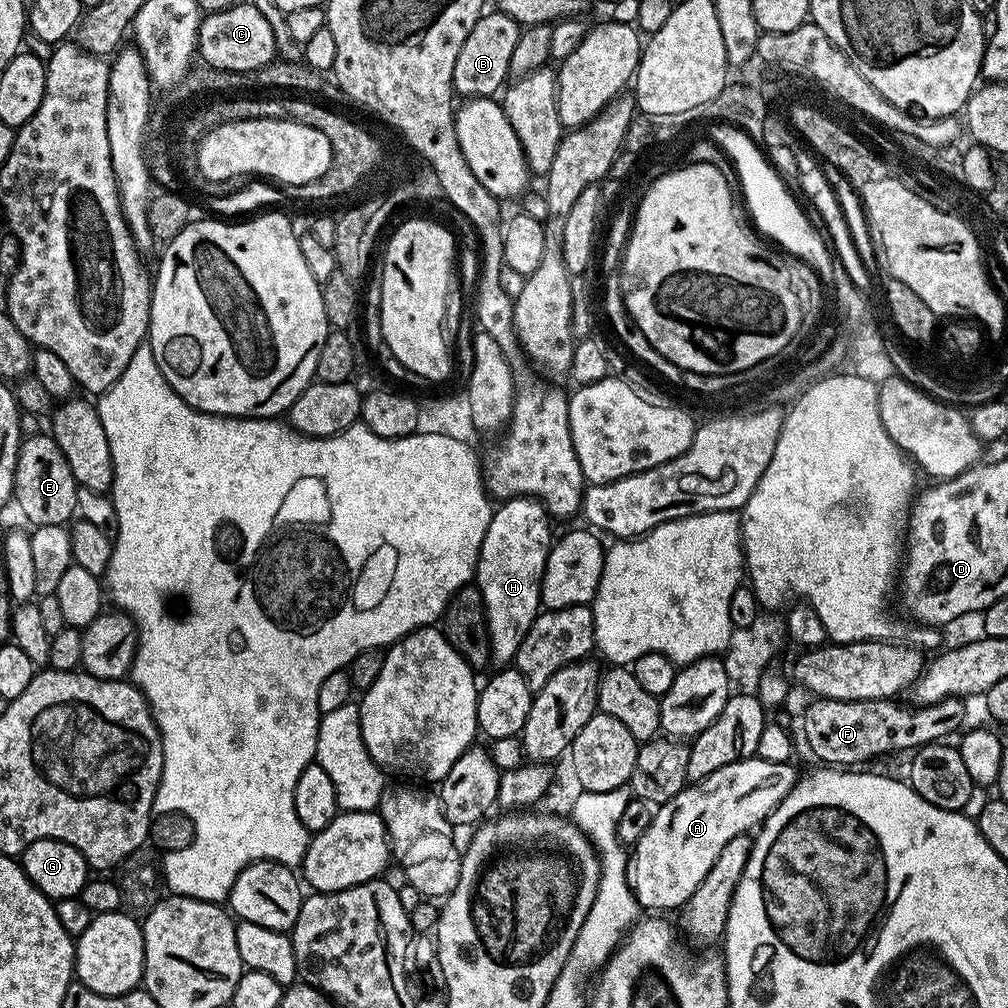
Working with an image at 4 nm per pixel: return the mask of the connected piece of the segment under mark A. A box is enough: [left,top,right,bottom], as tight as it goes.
[628,756,798,909]

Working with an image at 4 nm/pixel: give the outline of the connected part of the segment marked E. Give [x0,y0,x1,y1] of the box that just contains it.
[12,431,77,525]

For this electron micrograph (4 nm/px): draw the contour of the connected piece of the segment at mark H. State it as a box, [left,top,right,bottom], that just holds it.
[474,496,554,666]

